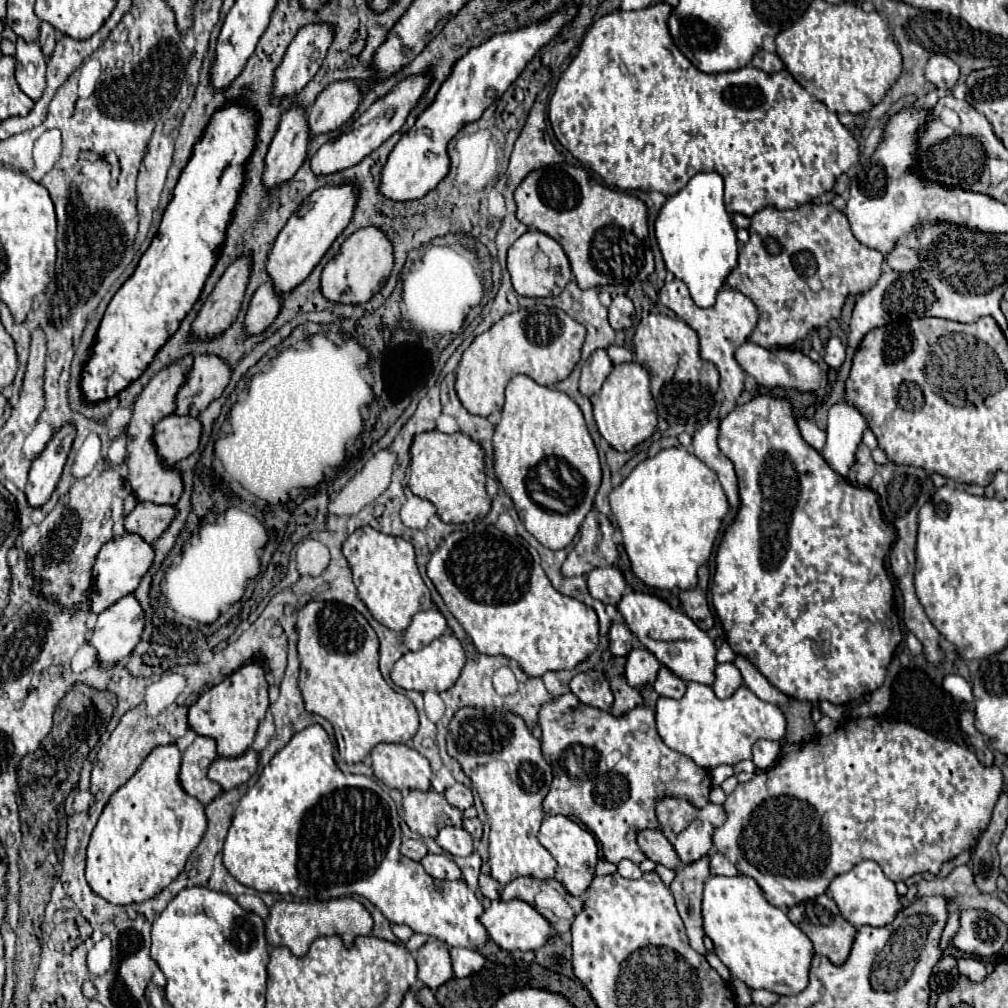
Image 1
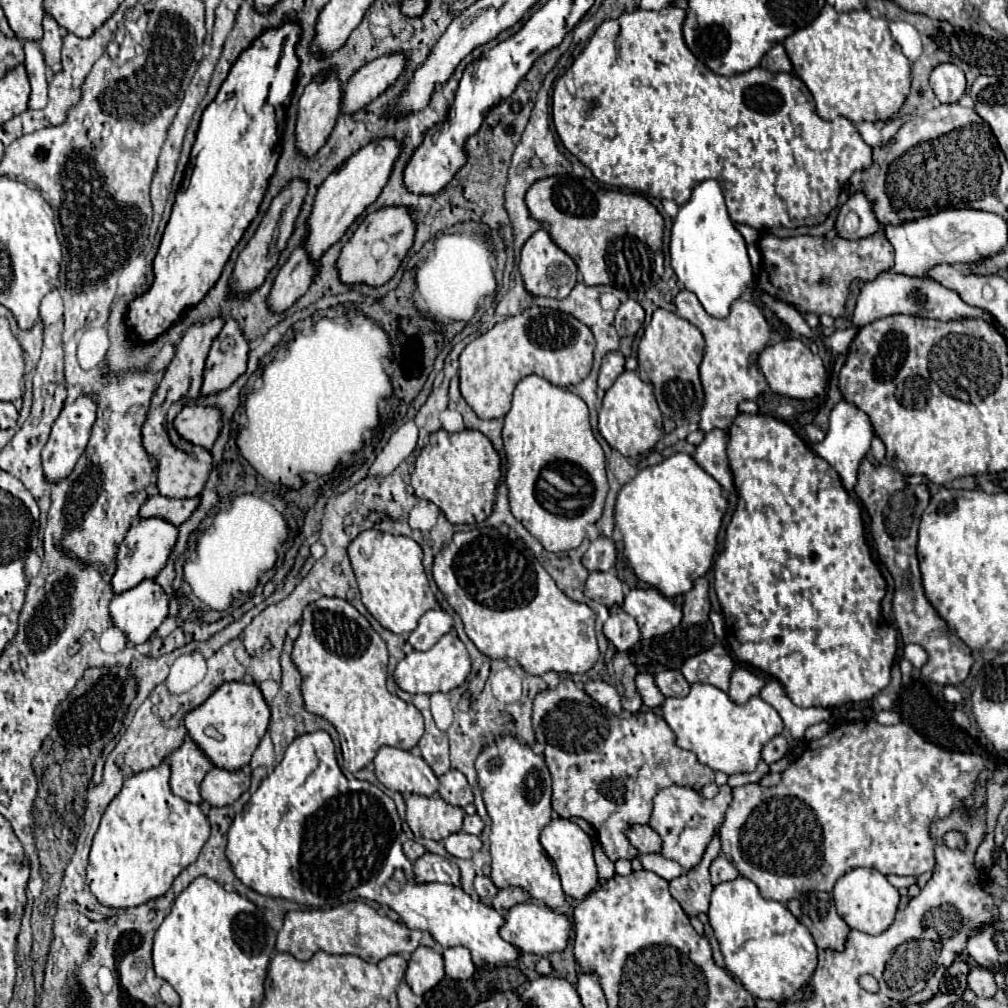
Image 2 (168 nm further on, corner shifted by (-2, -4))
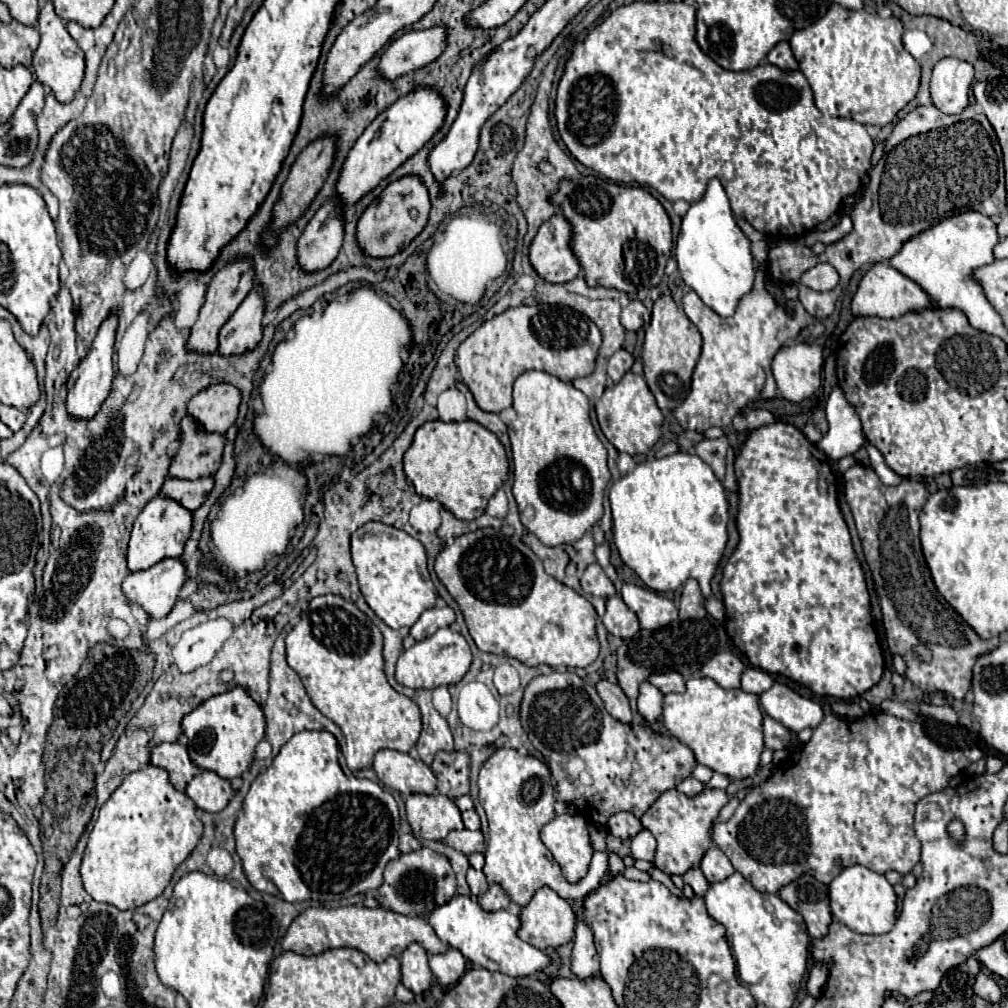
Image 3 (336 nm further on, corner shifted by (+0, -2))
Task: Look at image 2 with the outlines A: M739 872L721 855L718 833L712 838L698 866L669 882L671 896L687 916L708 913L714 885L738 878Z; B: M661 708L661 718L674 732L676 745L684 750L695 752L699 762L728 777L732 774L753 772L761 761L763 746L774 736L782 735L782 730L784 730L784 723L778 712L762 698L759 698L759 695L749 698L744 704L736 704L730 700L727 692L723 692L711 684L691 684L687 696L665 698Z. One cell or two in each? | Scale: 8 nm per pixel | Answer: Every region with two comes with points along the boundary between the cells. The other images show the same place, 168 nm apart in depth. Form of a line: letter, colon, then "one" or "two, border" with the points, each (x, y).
A: two, border (721, 855), (708, 868), (709, 877), (713, 885)
B: one

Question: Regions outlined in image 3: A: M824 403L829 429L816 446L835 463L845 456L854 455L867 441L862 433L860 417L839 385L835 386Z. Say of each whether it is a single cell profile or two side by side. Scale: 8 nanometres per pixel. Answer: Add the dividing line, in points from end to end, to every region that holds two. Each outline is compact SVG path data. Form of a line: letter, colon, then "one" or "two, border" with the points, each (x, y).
A: one

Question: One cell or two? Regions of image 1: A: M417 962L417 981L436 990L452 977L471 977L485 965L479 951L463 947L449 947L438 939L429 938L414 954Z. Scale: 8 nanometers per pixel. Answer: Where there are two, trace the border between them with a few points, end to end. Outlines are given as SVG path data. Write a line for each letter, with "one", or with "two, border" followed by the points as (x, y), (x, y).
A: two, border (450, 947), (451, 970), (455, 976)

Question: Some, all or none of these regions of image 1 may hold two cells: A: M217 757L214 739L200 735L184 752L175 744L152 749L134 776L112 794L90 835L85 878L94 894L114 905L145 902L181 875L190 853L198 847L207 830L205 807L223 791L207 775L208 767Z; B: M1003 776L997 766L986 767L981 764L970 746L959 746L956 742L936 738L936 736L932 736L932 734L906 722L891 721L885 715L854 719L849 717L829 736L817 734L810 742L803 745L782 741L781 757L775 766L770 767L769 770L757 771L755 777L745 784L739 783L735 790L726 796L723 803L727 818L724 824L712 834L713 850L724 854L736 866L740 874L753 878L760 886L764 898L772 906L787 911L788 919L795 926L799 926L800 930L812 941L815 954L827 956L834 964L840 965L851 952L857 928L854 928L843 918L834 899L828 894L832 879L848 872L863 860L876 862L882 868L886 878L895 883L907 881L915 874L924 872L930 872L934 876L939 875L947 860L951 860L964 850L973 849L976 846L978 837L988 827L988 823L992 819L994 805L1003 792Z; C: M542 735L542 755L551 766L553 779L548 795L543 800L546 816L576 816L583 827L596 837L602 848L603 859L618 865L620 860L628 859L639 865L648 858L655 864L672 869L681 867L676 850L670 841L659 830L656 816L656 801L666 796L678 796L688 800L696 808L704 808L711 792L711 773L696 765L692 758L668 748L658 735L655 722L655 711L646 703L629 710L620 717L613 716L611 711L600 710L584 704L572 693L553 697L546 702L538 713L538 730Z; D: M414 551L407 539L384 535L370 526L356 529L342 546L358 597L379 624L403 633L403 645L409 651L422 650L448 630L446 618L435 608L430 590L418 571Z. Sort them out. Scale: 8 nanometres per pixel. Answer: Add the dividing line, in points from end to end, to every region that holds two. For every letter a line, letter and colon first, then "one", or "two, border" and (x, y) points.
A: two, border (182, 752), (177, 781), (187, 793), (195, 797), (204, 807)
B: two, border (827, 893), (825, 892), (800, 901), (786, 910)
C: two, border (658, 829), (642, 829), (636, 835), (637, 845), (646, 857)
D: two, border (434, 608), (418, 611), (402, 632)

